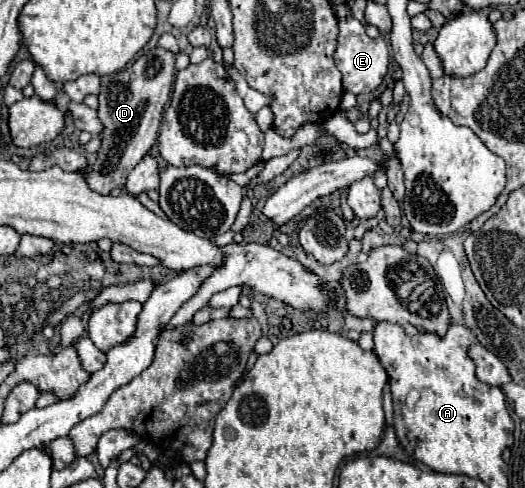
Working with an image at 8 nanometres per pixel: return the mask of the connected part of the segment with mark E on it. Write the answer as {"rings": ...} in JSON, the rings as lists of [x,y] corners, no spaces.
{"rings":[[[353,18],[353,20],[341,20],[339,22],[339,46],[335,50],[335,66],[343,74],[343,90],[353,94],[373,92],[383,84],[383,78],[389,68],[389,56],[387,56],[387,44],[379,38],[369,38],[365,34],[365,28]]]}

